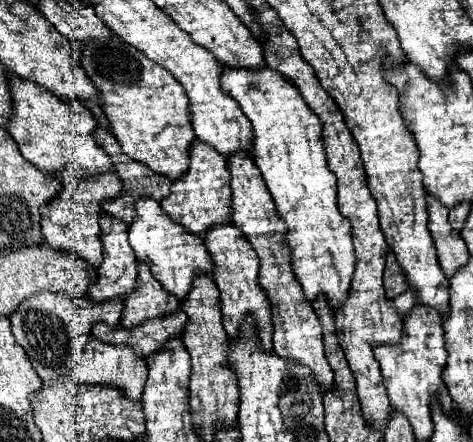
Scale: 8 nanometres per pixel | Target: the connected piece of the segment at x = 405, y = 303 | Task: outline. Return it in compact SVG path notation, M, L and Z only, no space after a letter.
M411 288L405 294L401 294L401 296L395 298L395 306L397 306L397 310L399 310L401 316L405 316L413 308L413 304L415 304L415 290L411 290Z

